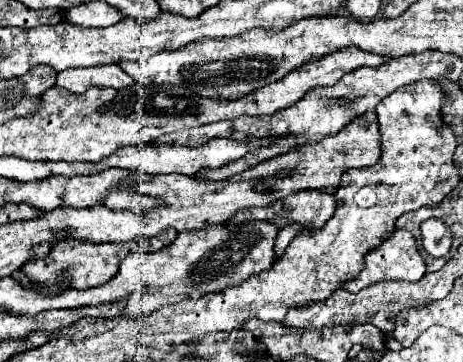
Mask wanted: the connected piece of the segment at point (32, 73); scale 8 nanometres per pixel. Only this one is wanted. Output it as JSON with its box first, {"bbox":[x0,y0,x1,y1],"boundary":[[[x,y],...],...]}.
{"bbox":[19,65,57,97],"boundary":[[[35,65],[33,69],[29,69],[29,73],[21,75],[19,81],[25,85],[25,91],[31,97],[39,97],[45,93],[45,89],[55,85],[55,77],[57,73],[49,65]]]}

